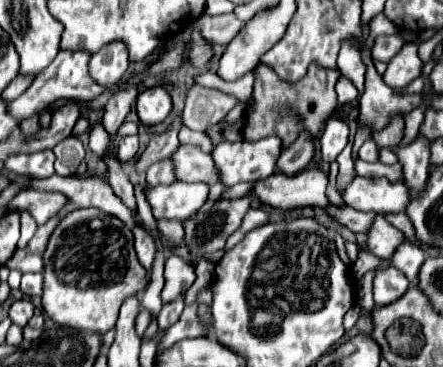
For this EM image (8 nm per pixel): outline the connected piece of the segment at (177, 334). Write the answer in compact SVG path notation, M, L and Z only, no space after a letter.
M198 303L184 309L180 319L162 337L160 351L164 351L166 347L170 347L170 345L174 345L174 343L178 343L178 341L182 341L186 337L204 337L206 335L206 327L200 323L196 307L198 307Z

